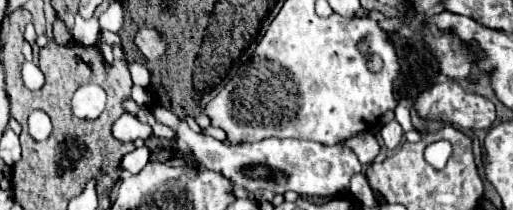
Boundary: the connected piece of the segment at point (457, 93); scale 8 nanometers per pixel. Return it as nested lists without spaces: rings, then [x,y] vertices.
[[[445,79],[437,85],[433,85],[431,89],[423,91],[417,99],[415,99],[417,111],[421,117],[425,119],[437,119],[437,121],[449,121],[453,125],[459,125],[463,129],[489,129],[497,117],[495,113],[495,105],[477,93],[469,93],[465,91],[459,81],[455,79]]]

